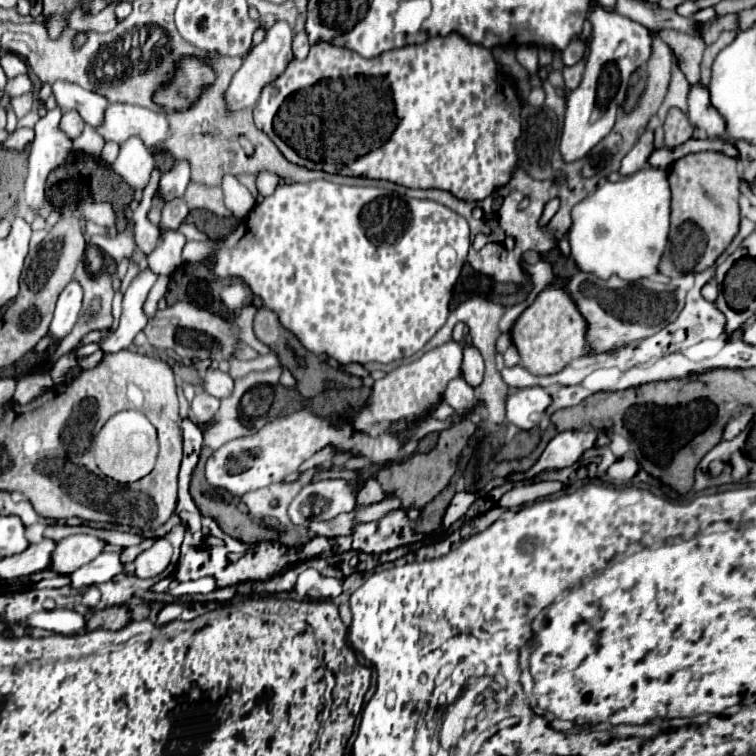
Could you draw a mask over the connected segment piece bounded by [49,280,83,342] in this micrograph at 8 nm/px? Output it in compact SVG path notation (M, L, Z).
M71 280L57 300L55 316L53 316L53 322L49 328L49 336L55 342L63 340L71 332L71 328L75 326L77 316L81 312L81 304L83 304L83 288L79 282Z

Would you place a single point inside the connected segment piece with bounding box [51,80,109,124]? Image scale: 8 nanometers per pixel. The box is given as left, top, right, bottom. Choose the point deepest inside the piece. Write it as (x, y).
(90, 105)

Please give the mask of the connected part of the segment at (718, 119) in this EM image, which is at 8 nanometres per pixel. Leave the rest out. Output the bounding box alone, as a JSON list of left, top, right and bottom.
[687,84,725,138]

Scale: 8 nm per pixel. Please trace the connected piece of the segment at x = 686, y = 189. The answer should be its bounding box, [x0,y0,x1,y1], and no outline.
[663,150,741,272]

